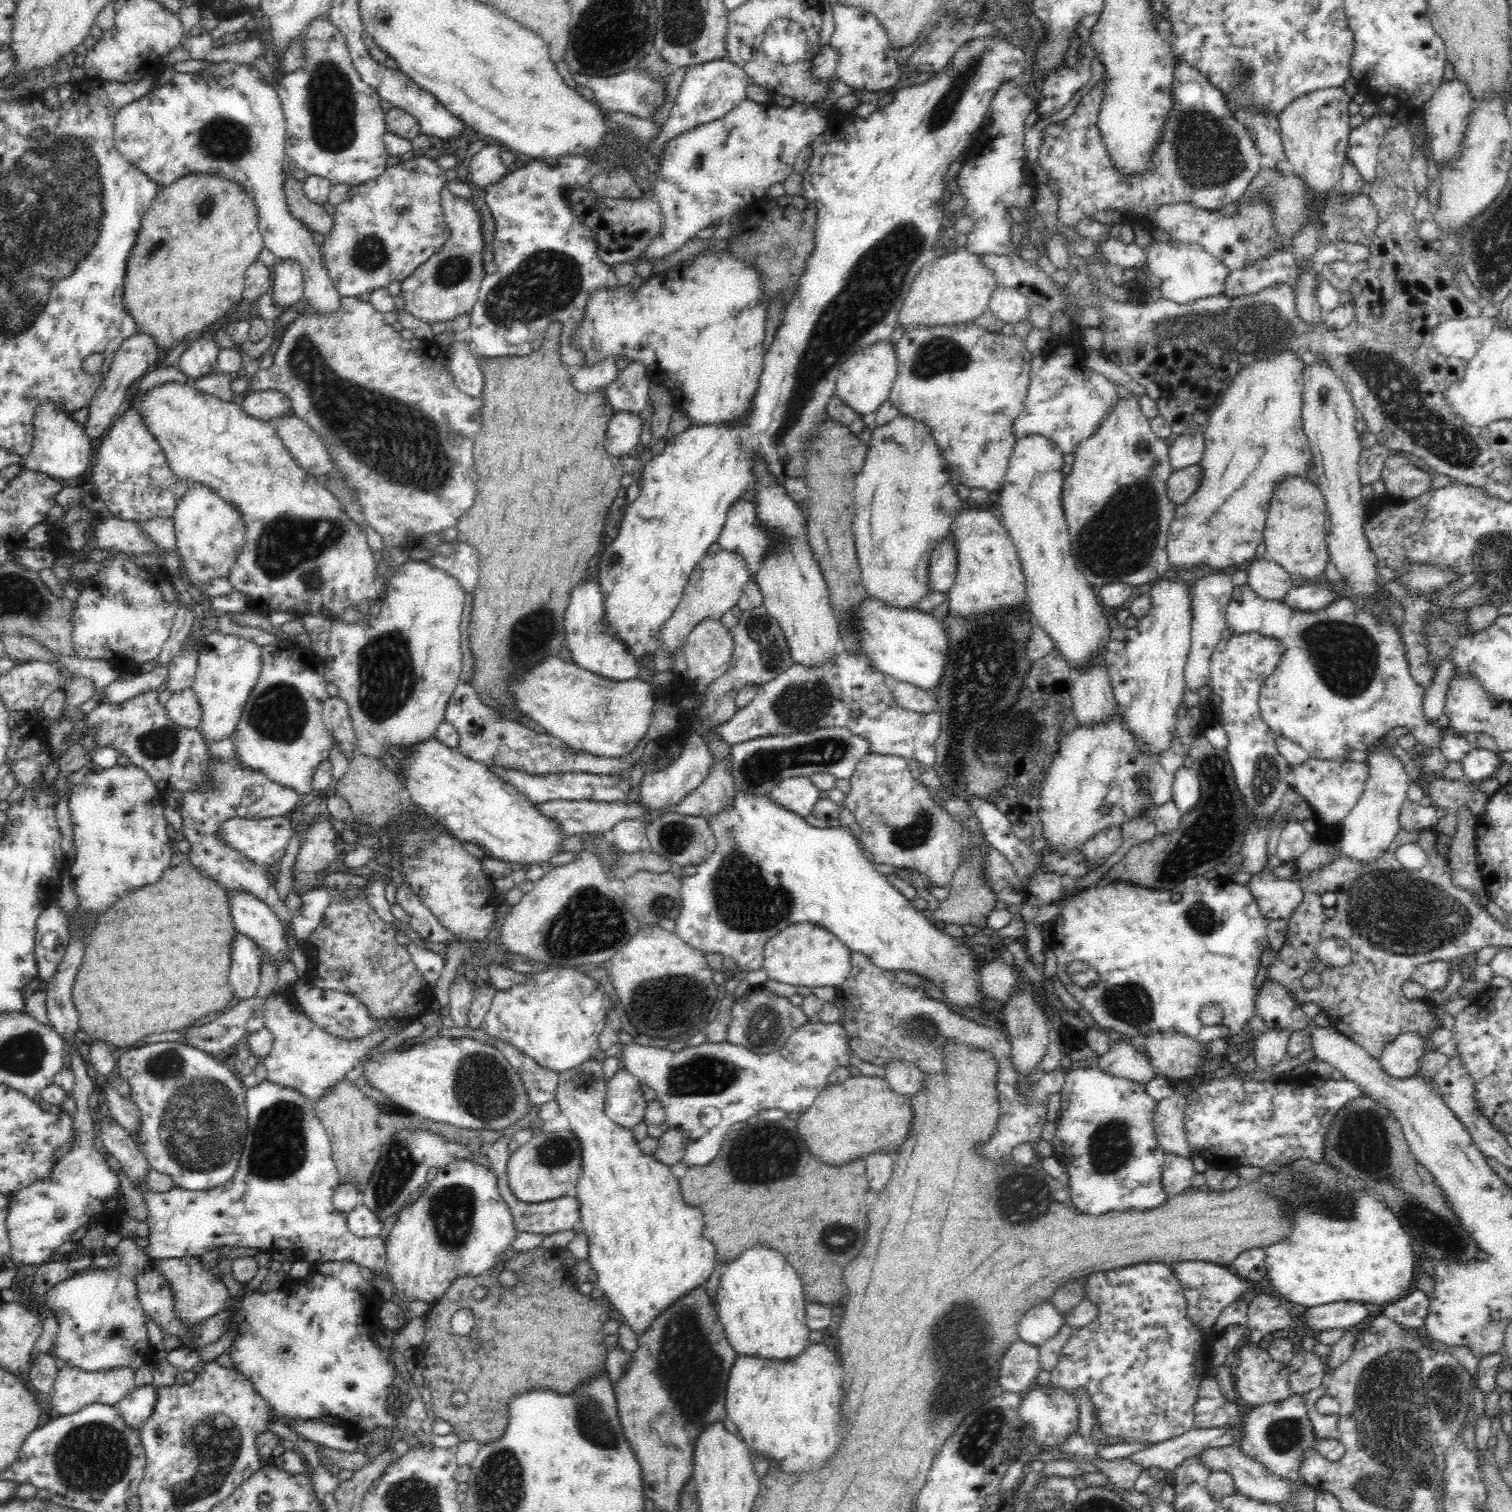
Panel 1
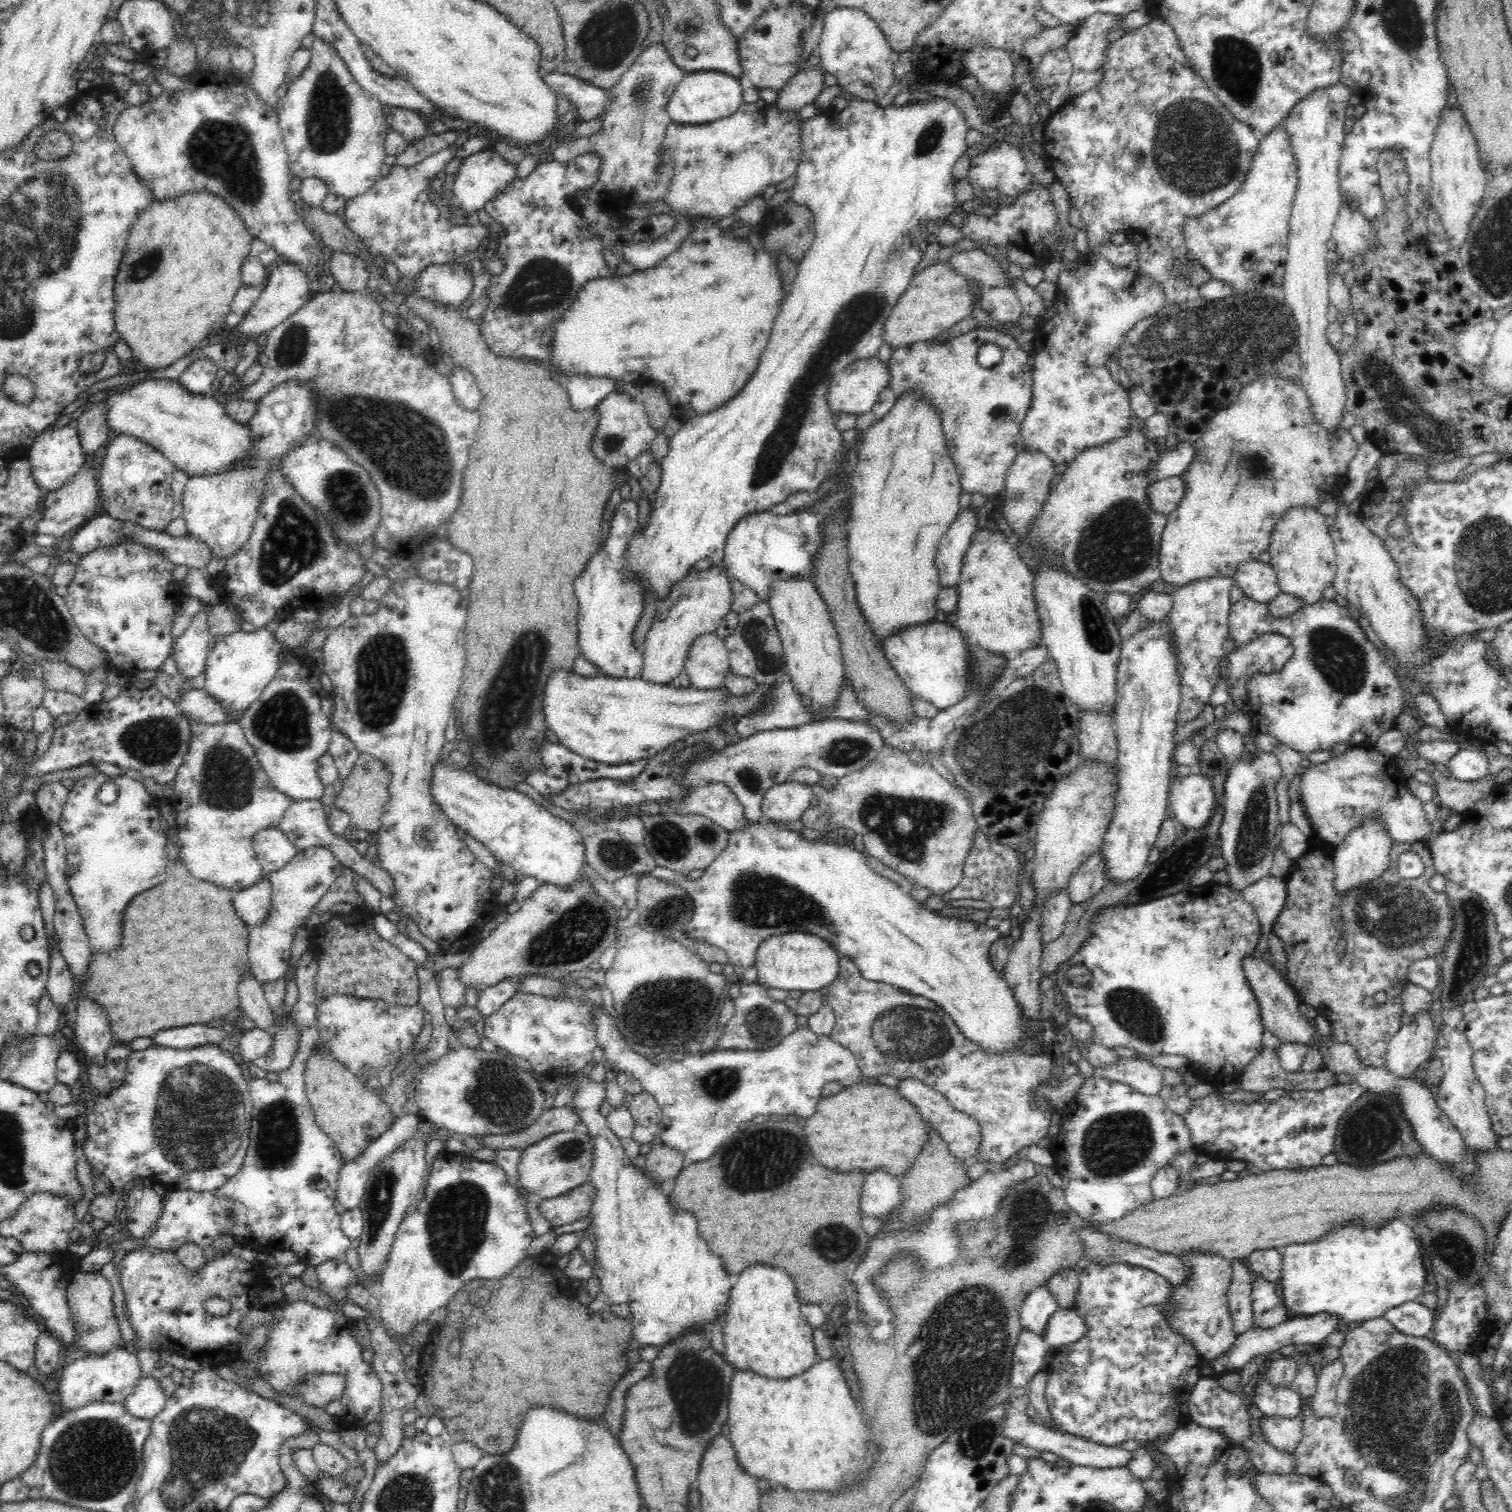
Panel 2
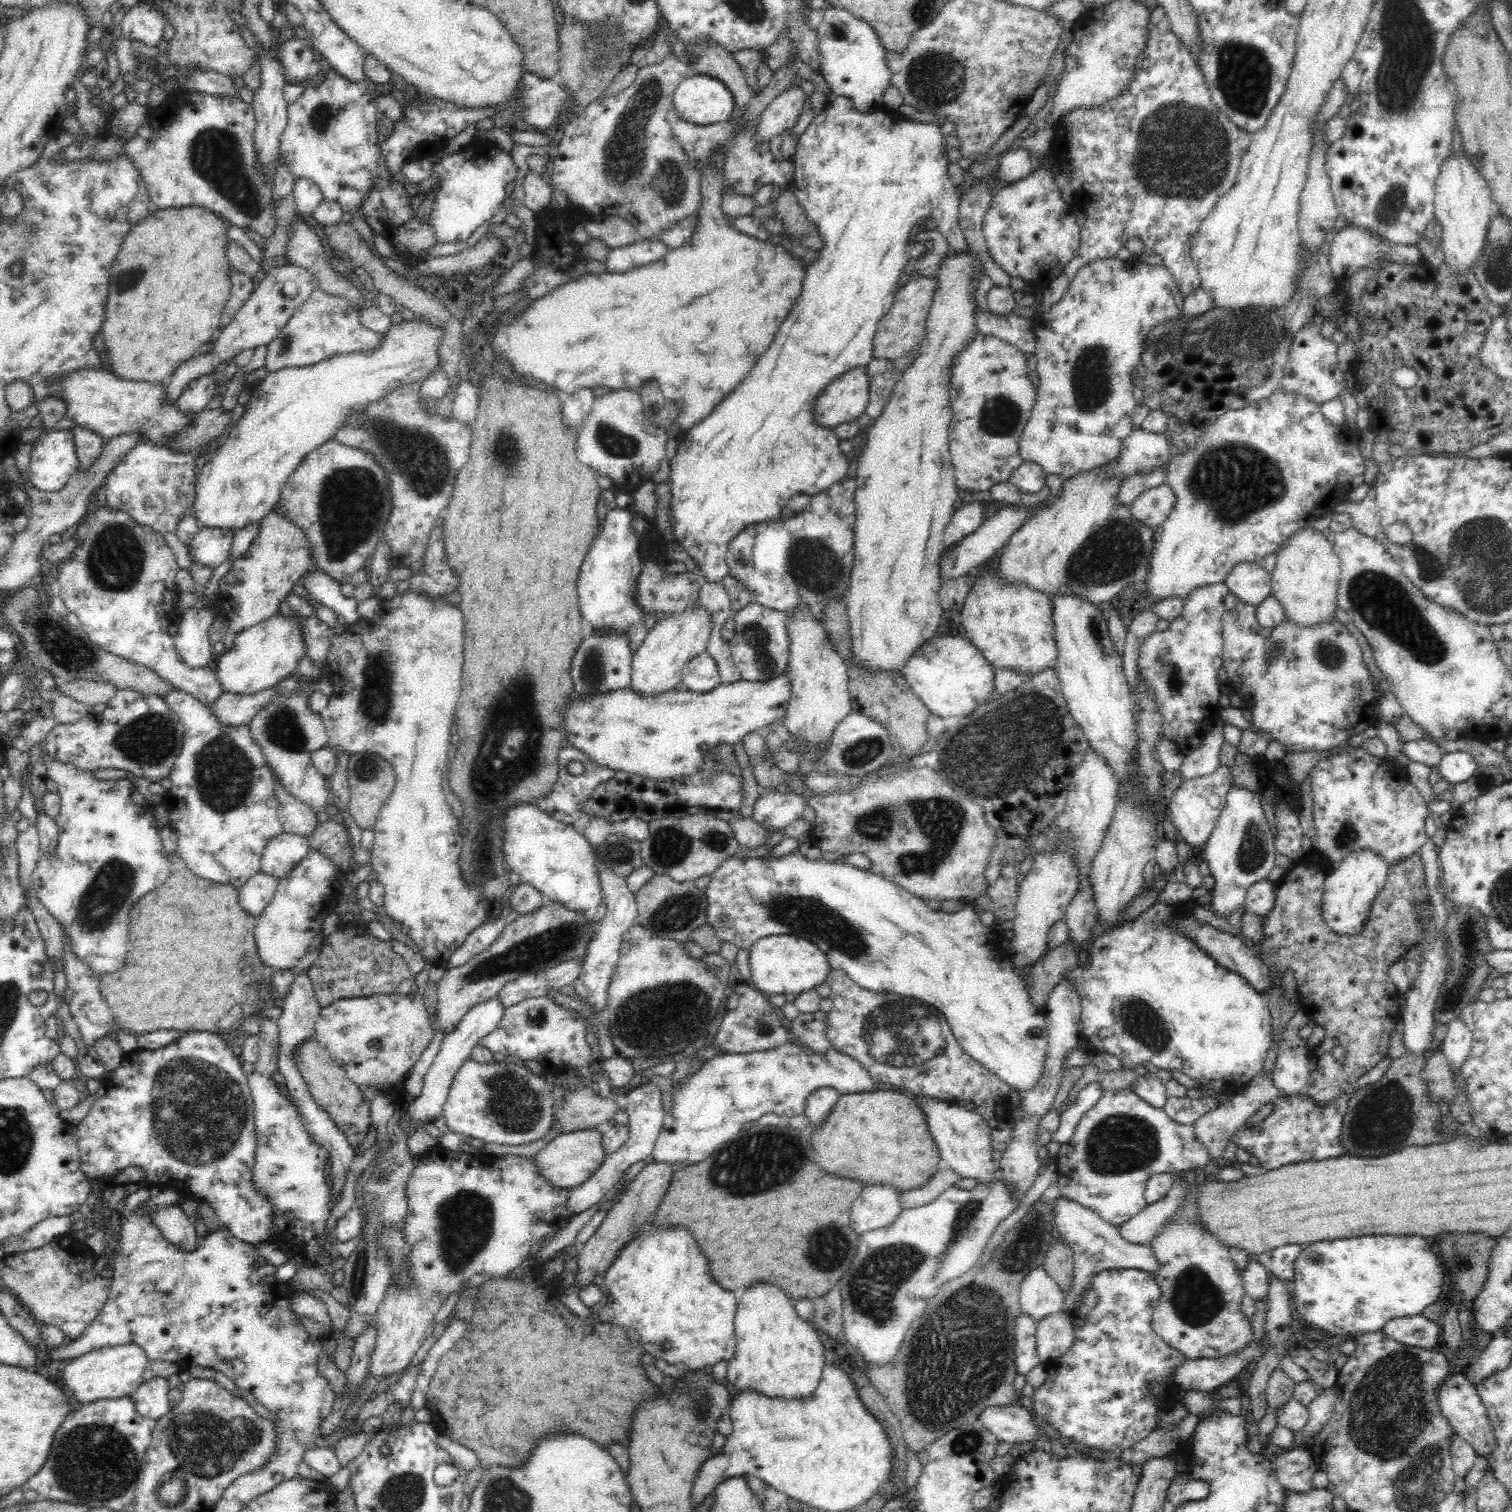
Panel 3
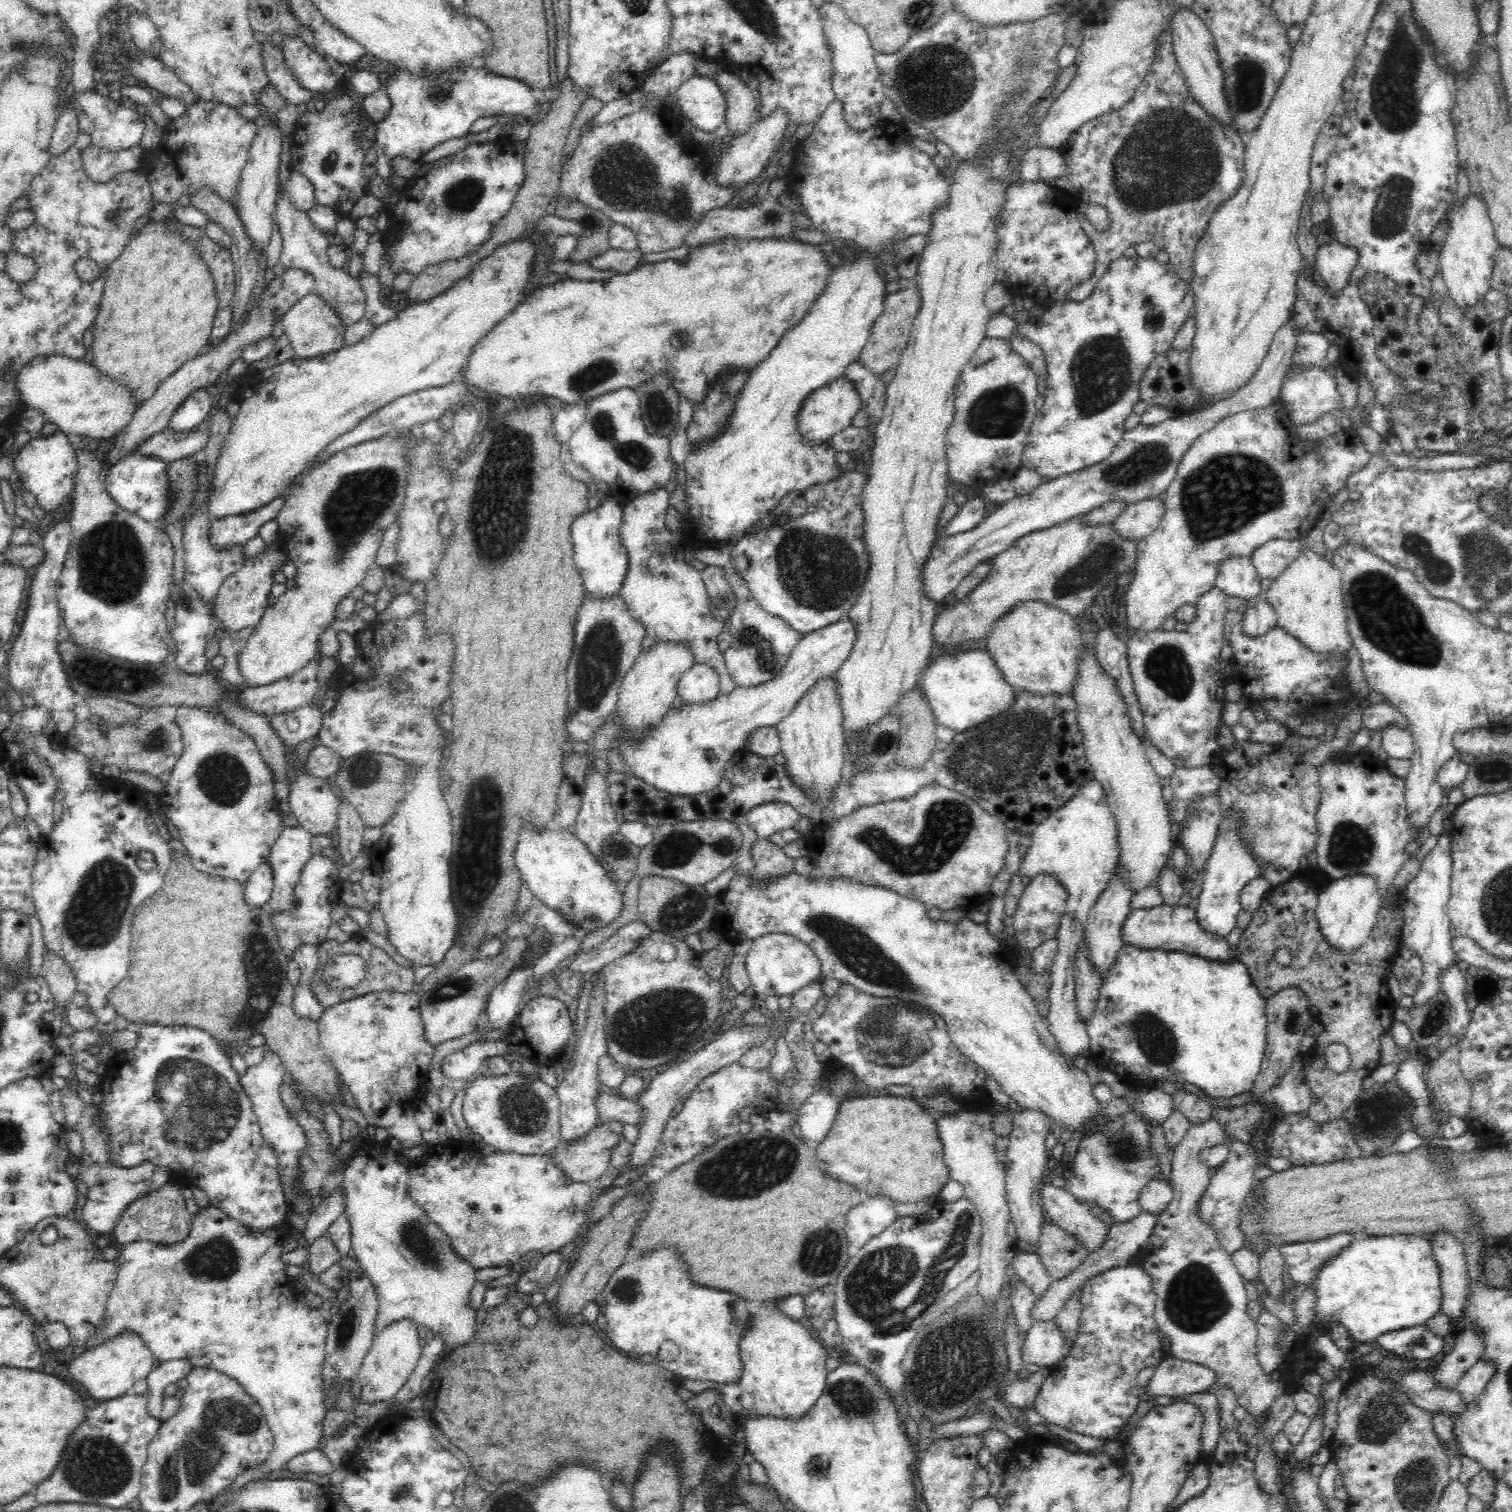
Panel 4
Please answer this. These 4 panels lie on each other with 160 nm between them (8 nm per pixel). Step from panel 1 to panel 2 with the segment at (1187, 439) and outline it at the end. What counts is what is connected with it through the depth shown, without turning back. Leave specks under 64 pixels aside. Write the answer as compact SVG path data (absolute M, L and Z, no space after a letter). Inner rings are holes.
M1181 443L1175 449L1166 450L1158 458L1158 462L1150 468L1147 478L1150 484L1154 481L1181 476L1190 464L1195 454L1195 447L1188 443Z

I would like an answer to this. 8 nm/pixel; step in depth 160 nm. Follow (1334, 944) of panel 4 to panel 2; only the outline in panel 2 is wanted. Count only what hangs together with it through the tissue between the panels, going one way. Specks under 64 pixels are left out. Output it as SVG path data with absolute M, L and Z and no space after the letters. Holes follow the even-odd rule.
M1366 820L1359 827L1351 830L1348 836L1334 848L1331 857L1334 865L1334 882L1332 887L1340 897L1345 897L1346 893L1359 889L1382 876L1390 866L1390 853L1392 848L1392 839L1388 837L1386 829L1380 825L1380 822Z

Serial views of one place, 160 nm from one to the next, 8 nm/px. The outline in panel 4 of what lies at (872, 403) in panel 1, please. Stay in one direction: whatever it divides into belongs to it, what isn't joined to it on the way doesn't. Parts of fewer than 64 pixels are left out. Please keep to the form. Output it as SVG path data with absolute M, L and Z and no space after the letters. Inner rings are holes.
M844 377L834 379L825 386L813 390L800 402L796 416L798 436L807 445L828 444L834 434L851 425L851 420L858 410L861 410L860 399L852 381Z

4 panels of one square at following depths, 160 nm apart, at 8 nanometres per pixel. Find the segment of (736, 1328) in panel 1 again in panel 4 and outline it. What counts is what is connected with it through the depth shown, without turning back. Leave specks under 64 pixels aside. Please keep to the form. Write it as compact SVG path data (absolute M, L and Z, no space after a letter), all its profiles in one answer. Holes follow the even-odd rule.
M766 1301L758 1313L752 1314L752 1323L739 1342L742 1359L742 1376L737 1383L717 1385L723 1394L724 1406L734 1418L734 1422L752 1417L776 1417L797 1419L803 1417L822 1396L827 1381L827 1347L817 1340L808 1326L801 1320L792 1320L776 1309L774 1301Z

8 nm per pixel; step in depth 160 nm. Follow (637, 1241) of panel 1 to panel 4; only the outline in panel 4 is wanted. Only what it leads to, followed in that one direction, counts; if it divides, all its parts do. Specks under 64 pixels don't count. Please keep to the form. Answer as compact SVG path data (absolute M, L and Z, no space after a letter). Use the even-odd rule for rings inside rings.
M662 1248L642 1255L632 1262L619 1265L609 1278L602 1295L606 1317L603 1334L610 1344L614 1344L620 1350L620 1353L632 1358L654 1361L659 1368L673 1372L678 1380L710 1380L718 1385L737 1383L740 1380L743 1368L739 1342L743 1334L750 1329L747 1301L732 1292L720 1292L706 1286L696 1288L696 1284L690 1282L690 1274L684 1262L678 1262L676 1250ZM668 1341L678 1346L679 1354L675 1360L664 1362L658 1357L658 1351L661 1345Z

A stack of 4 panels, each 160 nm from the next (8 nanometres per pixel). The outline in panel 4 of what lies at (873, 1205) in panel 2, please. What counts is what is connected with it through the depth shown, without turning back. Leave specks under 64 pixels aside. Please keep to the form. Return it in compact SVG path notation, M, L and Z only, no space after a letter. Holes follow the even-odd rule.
M885 1196L864 1197L848 1212L846 1236L850 1248L862 1248L869 1240L884 1232L897 1220L897 1203Z

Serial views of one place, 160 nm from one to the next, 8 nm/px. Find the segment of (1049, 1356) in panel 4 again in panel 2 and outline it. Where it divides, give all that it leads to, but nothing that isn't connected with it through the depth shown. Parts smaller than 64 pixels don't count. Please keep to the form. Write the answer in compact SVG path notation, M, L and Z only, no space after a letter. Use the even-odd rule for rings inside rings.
M1058 1308L1048 1318L1041 1335L1047 1350L1056 1351L1061 1346L1068 1346L1085 1335L1084 1320L1074 1308Z

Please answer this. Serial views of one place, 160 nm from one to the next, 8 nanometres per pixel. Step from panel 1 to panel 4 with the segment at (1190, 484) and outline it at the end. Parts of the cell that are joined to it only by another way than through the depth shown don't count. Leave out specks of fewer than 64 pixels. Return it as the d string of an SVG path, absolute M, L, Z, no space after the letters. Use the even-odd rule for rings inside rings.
M1162 498L1146 499L1126 505L1110 527L1122 539L1138 542L1158 528L1162 514L1164 514Z

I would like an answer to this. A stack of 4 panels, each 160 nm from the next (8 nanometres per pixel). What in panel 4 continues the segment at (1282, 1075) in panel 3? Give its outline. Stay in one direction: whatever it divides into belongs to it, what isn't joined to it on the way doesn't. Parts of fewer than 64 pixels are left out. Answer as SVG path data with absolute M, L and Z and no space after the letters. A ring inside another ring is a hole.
M1296 1056L1292 1068L1279 1080L1271 1090L1269 1098L1273 1099L1285 1115L1308 1114L1311 1094L1304 1082L1304 1066L1300 1056Z

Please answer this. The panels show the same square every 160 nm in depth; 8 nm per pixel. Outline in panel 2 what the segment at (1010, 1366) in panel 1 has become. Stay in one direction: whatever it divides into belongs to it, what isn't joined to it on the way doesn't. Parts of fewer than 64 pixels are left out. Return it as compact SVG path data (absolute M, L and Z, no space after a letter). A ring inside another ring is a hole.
M1022 1328L1013 1350L1010 1387L1025 1387L1026 1382L1043 1368L1047 1351L1042 1335Z

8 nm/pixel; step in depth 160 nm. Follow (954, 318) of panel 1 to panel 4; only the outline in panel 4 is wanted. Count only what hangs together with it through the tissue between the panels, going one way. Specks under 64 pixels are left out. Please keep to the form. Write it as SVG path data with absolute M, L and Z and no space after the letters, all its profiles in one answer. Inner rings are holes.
M916 286L905 290L887 293L882 301L881 313L876 318L869 338L857 357L857 361L876 375L882 375L890 368L897 366L901 351L907 346L909 332L919 311L921 299Z

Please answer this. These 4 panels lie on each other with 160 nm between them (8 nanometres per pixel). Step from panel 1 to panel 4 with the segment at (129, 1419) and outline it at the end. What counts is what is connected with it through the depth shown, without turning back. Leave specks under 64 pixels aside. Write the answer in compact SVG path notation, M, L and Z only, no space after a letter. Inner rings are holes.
M176 1358L174 1360L161 1362L158 1366L152 1369L152 1372L145 1378L148 1383L148 1414L154 1418L159 1418L163 1407L164 1388L168 1384L174 1384L181 1378L186 1378L193 1366L188 1362L188 1359Z

